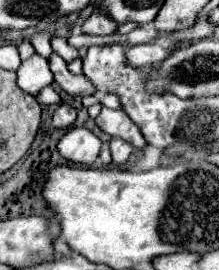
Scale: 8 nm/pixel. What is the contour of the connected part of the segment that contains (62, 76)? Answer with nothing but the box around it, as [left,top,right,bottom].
[48,52,94,96]

